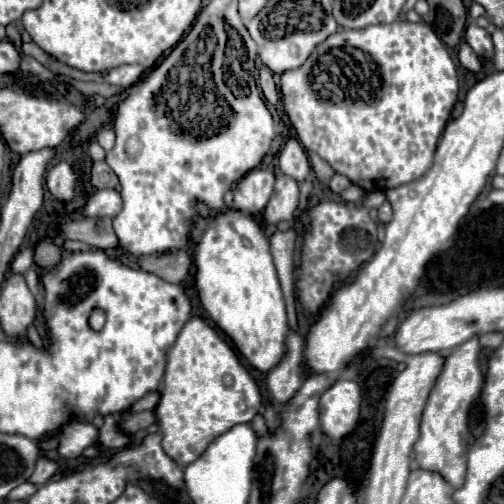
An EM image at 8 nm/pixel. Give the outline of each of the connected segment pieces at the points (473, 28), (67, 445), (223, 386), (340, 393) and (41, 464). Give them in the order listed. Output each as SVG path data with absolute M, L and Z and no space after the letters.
M470 23L466 27L466 33L464 33L464 41L480 55L480 57L492 57L492 39L490 39L490 33L474 23Z
M74 421L72 425L66 425L60 433L60 445L58 455L62 459L76 459L82 455L82 451L96 443L98 429L84 421Z
M192 317L168 349L166 373L156 417L164 433L162 449L180 465L192 463L232 425L252 421L262 403L258 385L240 363L234 349L202 317Z
M336 381L336 385L320 397L320 429L332 439L350 435L358 423L360 401L362 397L356 381Z
M38 457L36 469L34 469L34 473L32 473L32 477L28 481L40 487L40 485L44 485L56 473L56 469L58 469L58 463L56 461L50 461L46 457Z

